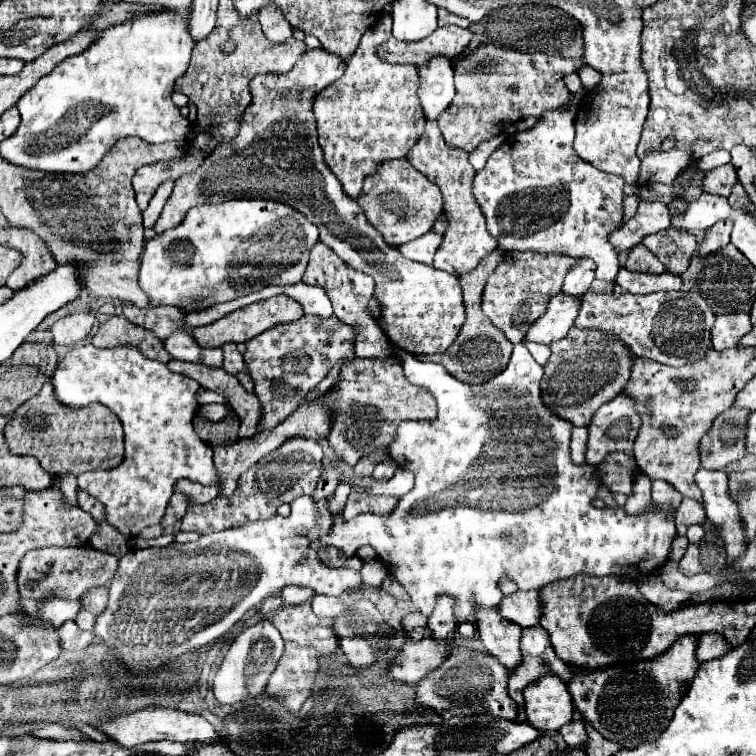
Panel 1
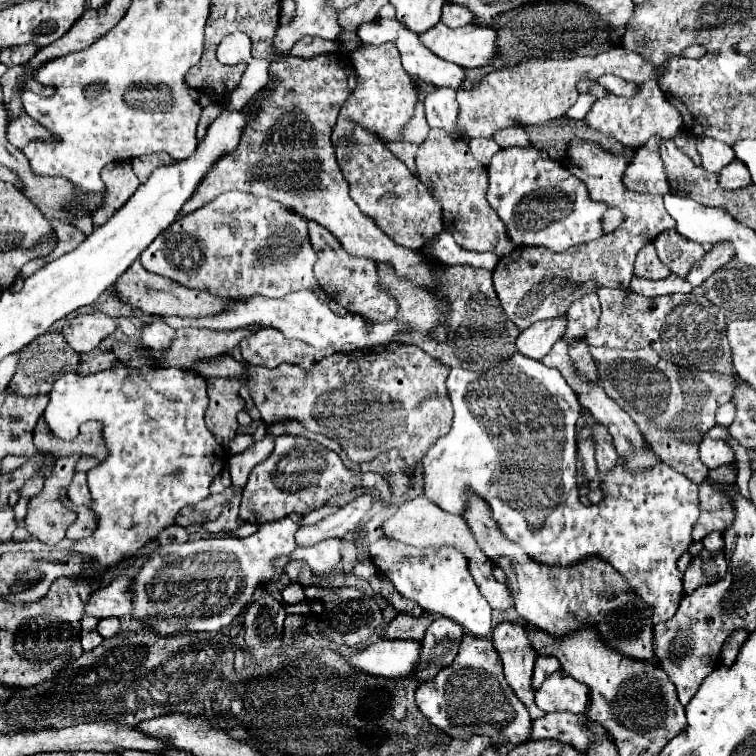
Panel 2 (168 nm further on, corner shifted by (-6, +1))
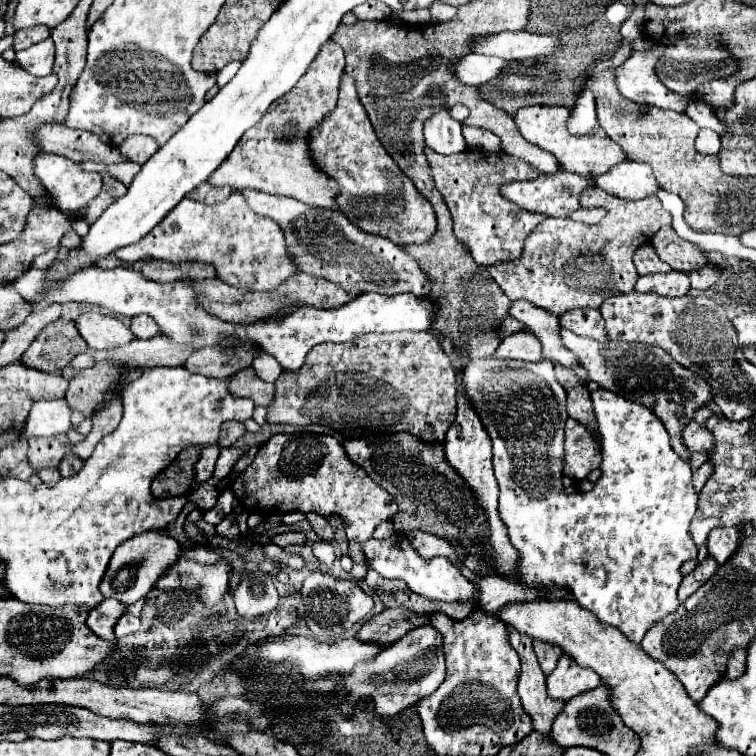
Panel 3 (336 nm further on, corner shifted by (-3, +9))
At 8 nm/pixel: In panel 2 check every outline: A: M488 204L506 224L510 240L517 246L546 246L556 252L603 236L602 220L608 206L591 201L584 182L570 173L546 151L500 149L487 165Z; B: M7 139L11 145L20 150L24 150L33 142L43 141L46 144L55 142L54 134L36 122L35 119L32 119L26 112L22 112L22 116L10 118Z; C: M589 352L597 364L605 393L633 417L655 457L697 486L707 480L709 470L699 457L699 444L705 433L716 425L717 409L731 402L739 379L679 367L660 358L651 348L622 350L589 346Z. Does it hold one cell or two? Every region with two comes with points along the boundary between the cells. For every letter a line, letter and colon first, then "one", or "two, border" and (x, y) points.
A: one
B: one
C: one

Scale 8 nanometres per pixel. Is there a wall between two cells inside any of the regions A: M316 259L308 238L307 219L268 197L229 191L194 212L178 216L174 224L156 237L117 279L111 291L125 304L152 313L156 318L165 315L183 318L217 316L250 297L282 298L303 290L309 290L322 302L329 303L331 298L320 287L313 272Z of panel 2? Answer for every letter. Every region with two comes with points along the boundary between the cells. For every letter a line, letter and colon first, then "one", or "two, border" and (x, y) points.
A: two, border (138, 259), (143, 268), (168, 276), (180, 284), (205, 289), (218, 296), (242, 300)

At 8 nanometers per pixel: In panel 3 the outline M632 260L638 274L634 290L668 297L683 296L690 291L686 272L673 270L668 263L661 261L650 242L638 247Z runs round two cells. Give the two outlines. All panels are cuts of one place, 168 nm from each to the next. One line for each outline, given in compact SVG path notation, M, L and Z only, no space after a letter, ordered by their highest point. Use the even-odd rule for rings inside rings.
M650 242L643 243L643 245L638 247L635 254L633 254L632 260L638 276L652 273L667 273L672 268L668 263L659 259L655 248Z
M669 270L667 273L652 273L638 276L634 290L653 292L660 296L683 296L690 289L690 280L686 272Z

